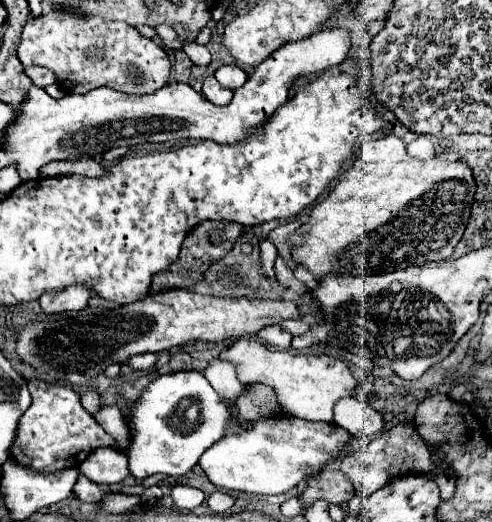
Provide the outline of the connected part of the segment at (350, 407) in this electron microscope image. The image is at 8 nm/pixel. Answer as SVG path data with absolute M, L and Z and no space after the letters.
M342 397L334 407L334 421L356 437L374 437L384 429L384 419L356 397Z

